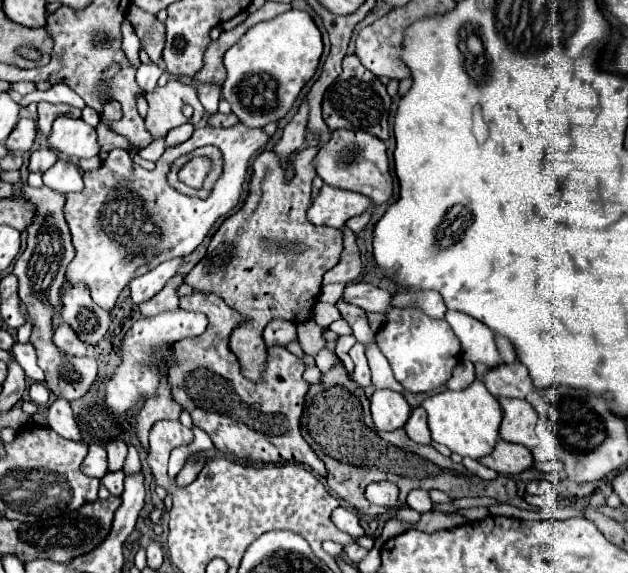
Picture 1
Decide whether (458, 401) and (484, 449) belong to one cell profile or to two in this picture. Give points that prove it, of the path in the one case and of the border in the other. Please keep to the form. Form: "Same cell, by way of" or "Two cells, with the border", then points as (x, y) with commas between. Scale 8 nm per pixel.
Same cell, by way of (462, 424)

